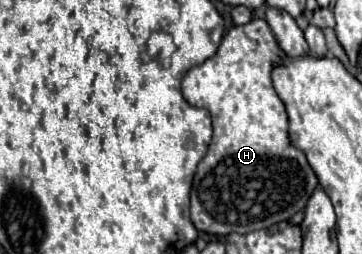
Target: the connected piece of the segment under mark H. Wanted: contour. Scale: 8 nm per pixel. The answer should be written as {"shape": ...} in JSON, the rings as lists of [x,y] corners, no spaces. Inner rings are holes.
{"shape":[[[251,19],[245,25],[233,27],[221,41],[217,53],[201,65],[195,65],[183,77],[183,97],[193,107],[205,107],[213,119],[213,139],[209,151],[197,167],[191,189],[191,221],[197,231],[213,237],[229,233],[247,235],[257,229],[267,229],[287,221],[297,211],[303,211],[307,199],[317,187],[317,177],[301,149],[293,147],[287,137],[287,111],[271,83],[271,65],[281,55],[279,45],[265,19]]]}

